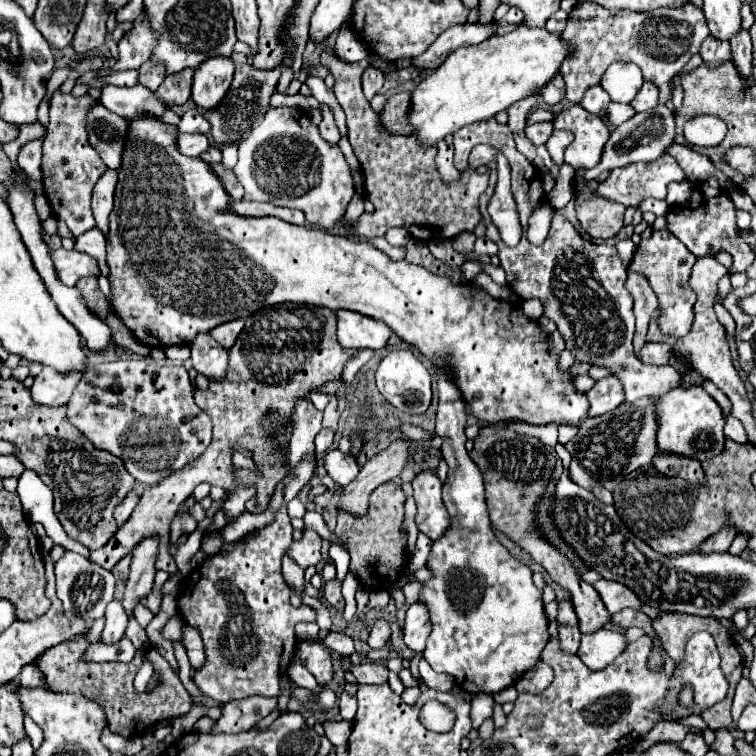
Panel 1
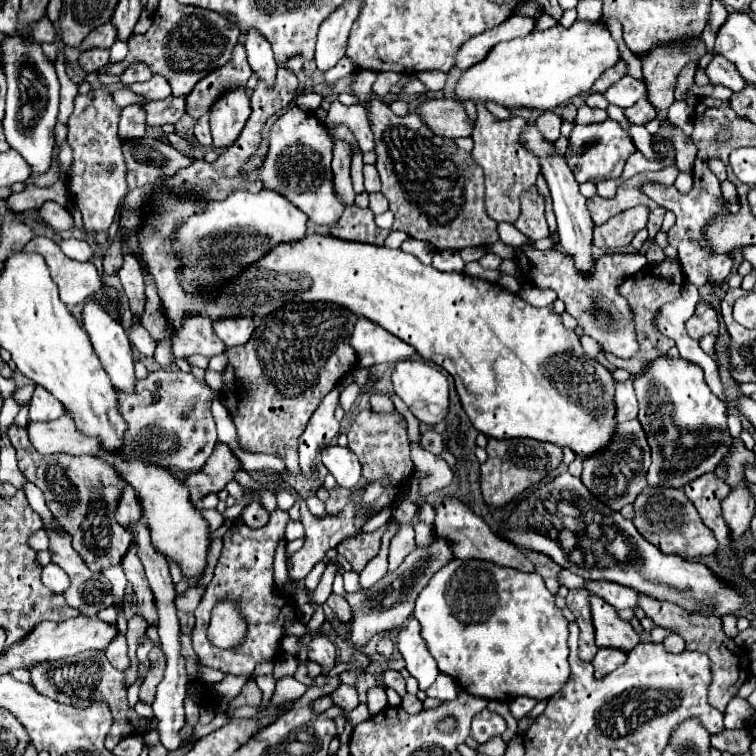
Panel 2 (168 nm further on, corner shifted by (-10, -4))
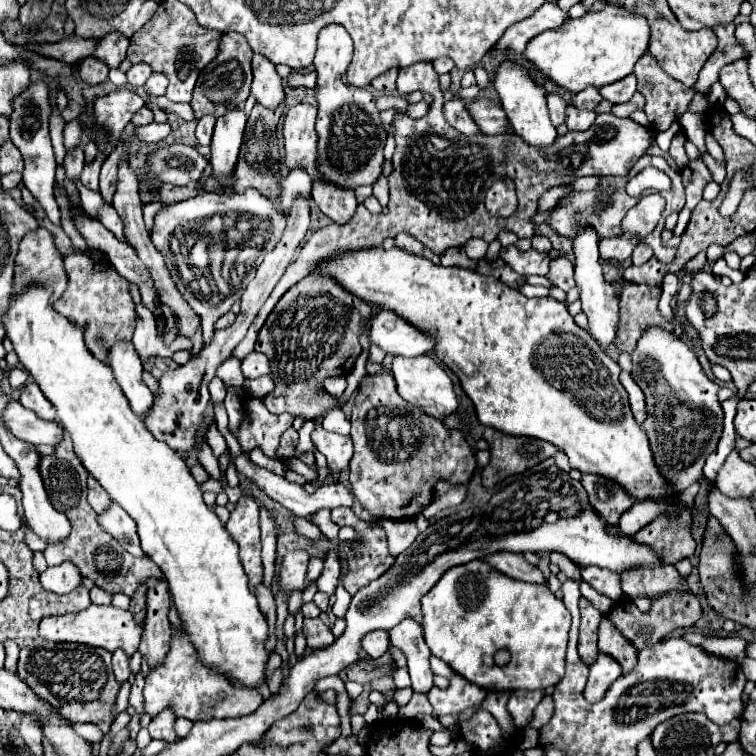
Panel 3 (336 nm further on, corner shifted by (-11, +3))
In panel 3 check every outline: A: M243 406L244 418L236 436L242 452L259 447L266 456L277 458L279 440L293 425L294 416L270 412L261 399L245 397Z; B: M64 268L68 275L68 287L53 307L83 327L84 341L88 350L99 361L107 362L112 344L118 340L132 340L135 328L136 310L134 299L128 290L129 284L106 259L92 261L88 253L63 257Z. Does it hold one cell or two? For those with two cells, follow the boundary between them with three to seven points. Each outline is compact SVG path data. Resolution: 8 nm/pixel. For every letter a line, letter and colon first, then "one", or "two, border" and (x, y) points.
A: one
B: one

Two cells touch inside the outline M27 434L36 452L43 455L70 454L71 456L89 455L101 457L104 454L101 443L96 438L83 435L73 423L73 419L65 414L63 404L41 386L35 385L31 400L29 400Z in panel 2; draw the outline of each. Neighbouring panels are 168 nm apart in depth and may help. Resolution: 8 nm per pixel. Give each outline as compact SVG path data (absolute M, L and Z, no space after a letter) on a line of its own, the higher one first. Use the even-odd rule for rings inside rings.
M35 385L31 400L29 400L29 420L48 422L58 420L65 414L63 404L41 386Z
M64 414L58 420L41 422L29 420L26 425L31 445L43 455L70 454L101 457L104 454L101 443L96 438L83 435Z

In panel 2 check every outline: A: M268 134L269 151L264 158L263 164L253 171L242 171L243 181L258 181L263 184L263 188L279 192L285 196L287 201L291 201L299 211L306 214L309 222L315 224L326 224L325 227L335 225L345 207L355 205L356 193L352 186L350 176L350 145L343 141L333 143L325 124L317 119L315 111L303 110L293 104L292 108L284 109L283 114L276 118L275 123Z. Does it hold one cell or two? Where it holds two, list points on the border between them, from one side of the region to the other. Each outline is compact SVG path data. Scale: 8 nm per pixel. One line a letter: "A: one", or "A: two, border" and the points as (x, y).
A: two, border (334, 143), (332, 145), (330, 163), (331, 181), (338, 199), (344, 207)

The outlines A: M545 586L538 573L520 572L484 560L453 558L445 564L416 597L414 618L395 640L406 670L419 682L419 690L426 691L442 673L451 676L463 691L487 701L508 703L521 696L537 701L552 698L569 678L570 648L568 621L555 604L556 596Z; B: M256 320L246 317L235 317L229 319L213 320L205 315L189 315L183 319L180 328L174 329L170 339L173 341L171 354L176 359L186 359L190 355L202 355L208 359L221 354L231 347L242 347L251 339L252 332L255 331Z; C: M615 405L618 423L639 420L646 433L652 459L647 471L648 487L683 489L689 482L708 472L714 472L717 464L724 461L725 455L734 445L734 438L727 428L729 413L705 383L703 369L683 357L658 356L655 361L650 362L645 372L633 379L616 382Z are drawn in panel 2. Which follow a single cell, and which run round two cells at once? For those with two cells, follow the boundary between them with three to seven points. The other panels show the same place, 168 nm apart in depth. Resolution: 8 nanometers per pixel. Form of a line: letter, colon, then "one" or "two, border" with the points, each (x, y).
A: two, border (414, 618), (420, 625), (419, 633), (426, 650), (440, 672)
B: two, border (214, 320), (211, 324), (212, 330), (226, 348)
C: two, border (633, 379), (632, 387), (637, 400), (636, 418)

